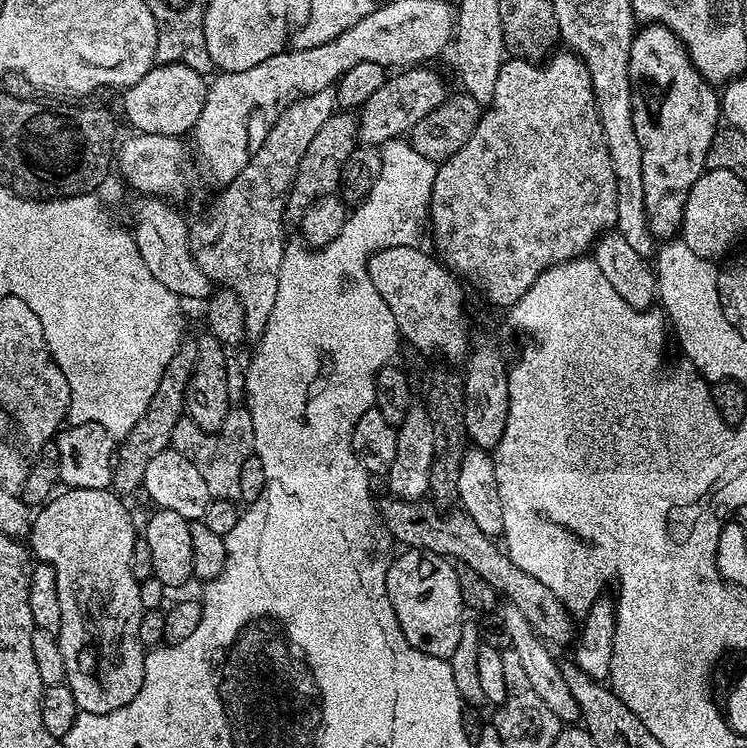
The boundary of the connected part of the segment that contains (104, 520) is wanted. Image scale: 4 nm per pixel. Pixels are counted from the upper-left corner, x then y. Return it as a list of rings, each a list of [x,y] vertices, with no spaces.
[[[65,487],[63,491],[57,491],[31,517],[26,540],[31,555],[39,563],[50,564],[54,570],[58,606],[62,609],[58,639],[62,662],[66,666],[64,678],[74,694],[76,707],[80,712],[106,714],[126,706],[136,697],[138,690],[142,690],[146,648],[140,643],[140,617],[144,615],[145,609],[139,598],[141,581],[130,574],[130,557],[138,547],[138,528],[132,525],[127,506],[120,501],[123,499],[115,491],[70,487]]]

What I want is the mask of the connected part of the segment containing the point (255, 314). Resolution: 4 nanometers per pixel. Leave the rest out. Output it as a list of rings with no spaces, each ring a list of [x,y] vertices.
[[[331,91],[305,94],[299,100],[292,101],[281,111],[274,122],[270,134],[266,134],[266,142],[250,158],[246,170],[238,174],[223,189],[224,192],[212,204],[212,213],[193,223],[188,229],[188,248],[192,251],[192,262],[217,285],[229,288],[242,302],[244,311],[244,334],[249,341],[259,341],[266,330],[266,322],[270,320],[270,310],[274,308],[274,298],[278,296],[278,274],[286,263],[284,256],[284,224],[286,225],[286,201],[292,189],[292,178],[302,162],[302,154],[306,154],[306,146],[318,130],[337,111],[335,95]]]

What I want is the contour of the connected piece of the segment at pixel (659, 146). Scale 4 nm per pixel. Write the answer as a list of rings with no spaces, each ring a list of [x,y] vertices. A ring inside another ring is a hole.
[[[662,24],[641,27],[632,38],[630,94],[634,134],[642,146],[648,225],[653,237],[672,238],[682,222],[690,186],[706,170],[706,150],[722,120],[722,100],[717,89],[698,74],[681,40]]]

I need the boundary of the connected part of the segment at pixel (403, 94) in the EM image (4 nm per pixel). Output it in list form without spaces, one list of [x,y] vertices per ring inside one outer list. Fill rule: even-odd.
[[[408,66],[397,76],[389,75],[382,82],[382,87],[358,110],[356,135],[361,145],[383,146],[392,140],[399,140],[405,134],[411,133],[412,128],[430,110],[442,106],[442,102],[449,95],[450,89],[444,85],[444,80],[436,72],[431,72],[428,66]]]

